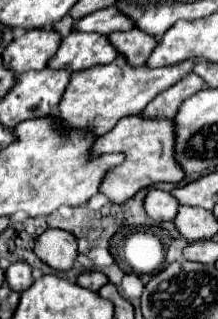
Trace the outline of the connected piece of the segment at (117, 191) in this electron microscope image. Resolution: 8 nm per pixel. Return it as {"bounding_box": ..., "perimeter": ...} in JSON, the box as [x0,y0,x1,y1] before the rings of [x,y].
{"bounding_box":[91,115,183,203],"perimeter":[[[139,115],[123,117],[109,133],[95,139],[91,147],[91,157],[105,153],[123,153],[125,159],[121,165],[115,165],[107,171],[101,181],[99,193],[103,193],[111,203],[125,203],[141,189],[147,189],[155,183],[181,183],[183,171],[173,159],[175,143],[175,125],[171,119],[141,119]]]}

